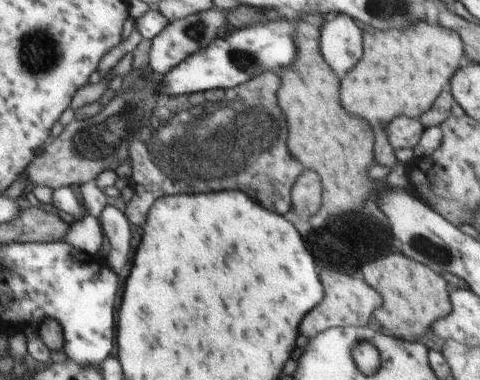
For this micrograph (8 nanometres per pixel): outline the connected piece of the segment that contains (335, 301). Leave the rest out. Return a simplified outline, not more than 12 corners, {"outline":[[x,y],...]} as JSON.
{"outline":[[319,270],[323,301],[305,315],[307,339],[366,326],[382,297],[364,279]]}

